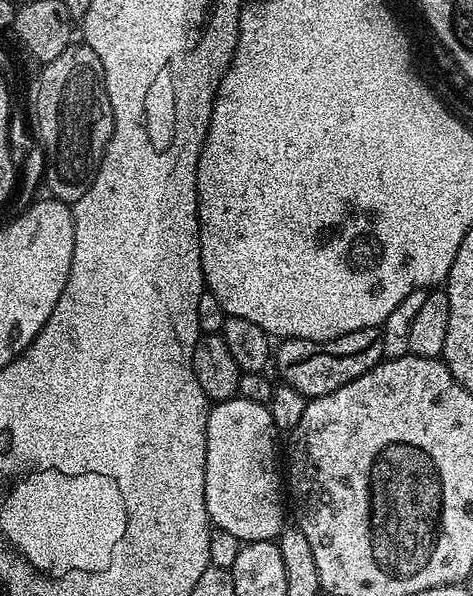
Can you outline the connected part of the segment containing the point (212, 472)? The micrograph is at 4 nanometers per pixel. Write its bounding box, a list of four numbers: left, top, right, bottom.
[206,397,286,543]

